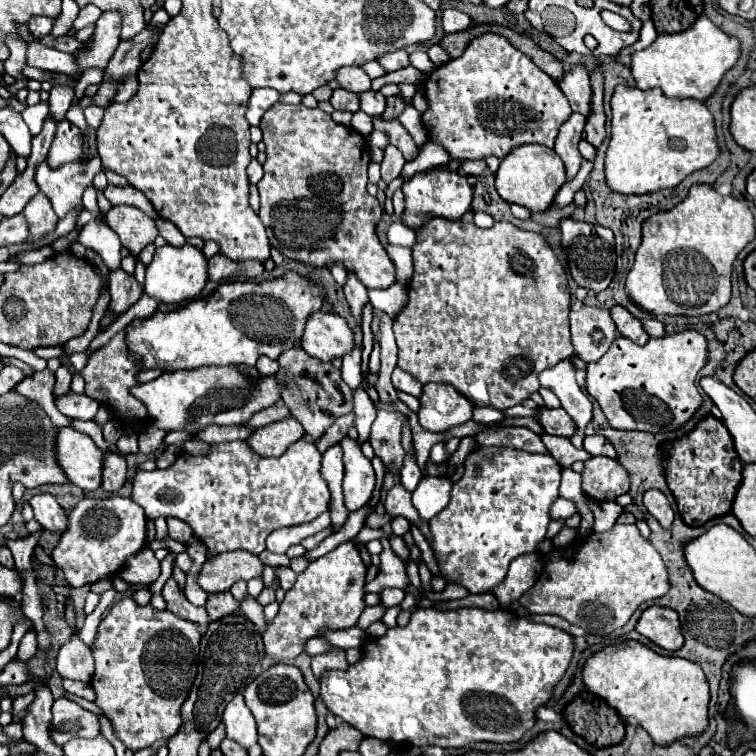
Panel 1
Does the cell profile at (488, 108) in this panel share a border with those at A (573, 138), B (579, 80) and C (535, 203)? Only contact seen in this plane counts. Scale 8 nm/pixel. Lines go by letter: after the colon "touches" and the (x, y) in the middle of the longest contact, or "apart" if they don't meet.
A: touches (559, 128)
B: touches (565, 96)
C: touches (526, 143)

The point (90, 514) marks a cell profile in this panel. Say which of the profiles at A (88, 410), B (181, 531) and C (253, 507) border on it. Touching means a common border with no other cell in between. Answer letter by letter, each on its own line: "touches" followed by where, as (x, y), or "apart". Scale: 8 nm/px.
A: apart
B: apart
C: touches (139, 506)

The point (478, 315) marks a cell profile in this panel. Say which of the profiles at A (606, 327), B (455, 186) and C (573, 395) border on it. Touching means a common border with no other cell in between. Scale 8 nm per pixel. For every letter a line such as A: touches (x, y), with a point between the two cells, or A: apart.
A: touches (570, 331)
B: touches (439, 217)
C: touches (549, 368)

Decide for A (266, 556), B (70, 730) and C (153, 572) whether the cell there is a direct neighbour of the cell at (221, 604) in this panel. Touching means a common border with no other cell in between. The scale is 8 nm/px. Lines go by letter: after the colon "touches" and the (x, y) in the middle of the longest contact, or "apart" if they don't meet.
A: apart
B: apart
C: apart

